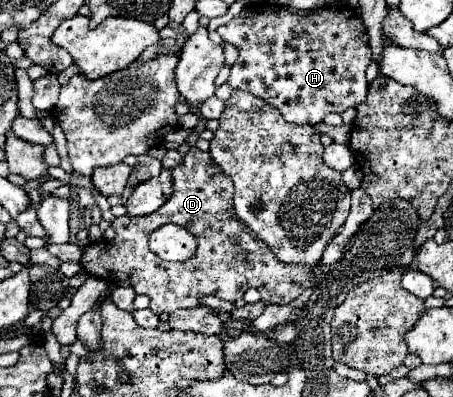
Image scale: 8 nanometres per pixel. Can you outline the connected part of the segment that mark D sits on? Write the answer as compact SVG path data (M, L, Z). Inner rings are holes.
M190 148L190 152L184 154L182 162L170 172L172 196L156 212L142 218L132 218L134 228L128 228L128 234L132 232L136 236L142 236L154 232L162 224L178 224L196 238L196 254L186 262L166 262L158 258L148 248L148 244L110 244L108 240L100 238L98 242L86 246L82 254L82 268L88 274L100 276L110 284L124 280L130 282L136 294L150 296L150 310L154 310L154 314L174 312L180 308L196 308L206 296L236 302L248 288L258 288L262 302L290 304L300 296L300 292L312 286L314 274L320 272L320 266L306 268L286 266L278 262L274 252L260 238L256 238L244 222L234 216L232 180L212 162L208 152ZM238 250L244 250L244 258L236 260L234 254Z

